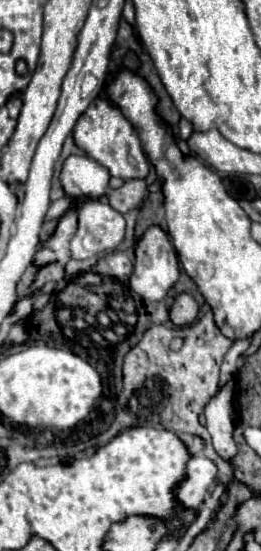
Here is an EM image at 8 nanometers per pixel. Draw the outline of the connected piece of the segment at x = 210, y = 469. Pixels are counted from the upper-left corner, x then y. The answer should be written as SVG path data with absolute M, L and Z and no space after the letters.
M193 455L187 463L187 479L177 485L177 501L183 507L199 509L203 503L207 489L217 479L217 467L205 455Z

